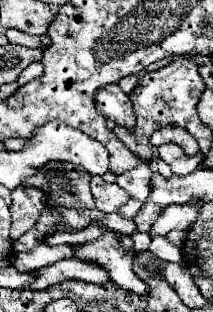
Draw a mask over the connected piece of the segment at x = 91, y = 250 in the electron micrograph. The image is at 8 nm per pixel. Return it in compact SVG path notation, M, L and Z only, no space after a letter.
M105 233L91 243L79 245L75 255L87 261L95 261L101 267L105 267L113 283L117 283L119 287L139 293L139 295L147 295L145 281L135 277L135 271L131 269L135 251L133 251L133 241L129 235Z

